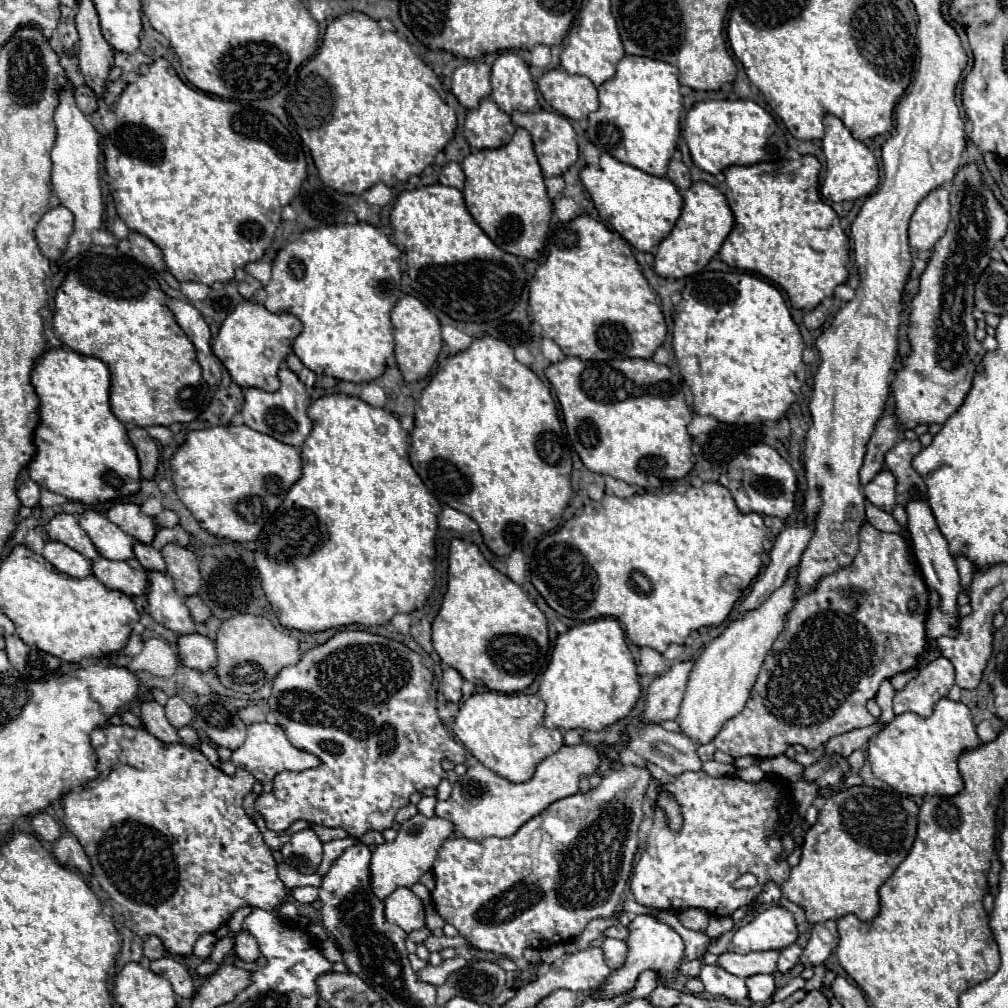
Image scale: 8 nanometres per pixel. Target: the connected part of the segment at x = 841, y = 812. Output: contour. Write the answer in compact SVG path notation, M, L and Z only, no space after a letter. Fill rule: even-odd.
M850 787L840 793L832 793L824 799L824 807L820 809L816 825L812 825L804 837L802 859L792 869L790 879L782 883L782 895L804 909L806 919L810 923L822 923L828 919L840 919L846 913L854 913L862 921L872 921L880 913L878 889L892 875L892 871L904 861L908 855L914 835L916 835L916 817L918 805L898 795L894 789L884 791L876 787ZM872 791L880 791L880 797L874 797Z

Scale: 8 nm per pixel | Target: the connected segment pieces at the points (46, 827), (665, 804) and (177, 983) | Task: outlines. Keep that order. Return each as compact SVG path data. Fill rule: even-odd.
M40 811L36 813L32 819L30 819L30 827L34 829L36 835L40 835L44 841L56 841L60 835L62 835L62 829L60 825L46 813L46 811Z
M660 789L660 795L658 795L658 801L656 801L656 803L664 809L670 827L672 827L672 829L680 829L680 825L682 825L682 815L680 815L680 807L676 805L676 801Z
M172 957L156 959L156 961L152 961L150 969L156 971L158 975L166 977L172 983L176 995L180 995L180 997L192 997L194 995L194 981L192 981L188 969L182 963L178 963L176 959L172 959Z

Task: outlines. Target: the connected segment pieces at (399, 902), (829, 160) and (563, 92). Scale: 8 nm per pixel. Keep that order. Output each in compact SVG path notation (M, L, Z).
M398 887L392 895L384 899L384 905L386 919L406 933L424 927L424 905L408 887Z
M826 115L824 117L824 129L826 135L822 139L822 151L826 157L826 177L822 183L822 197L826 201L856 201L858 197L866 197L870 195L880 181L878 175L878 163L874 159L874 155L868 151L868 147L862 141L856 141L850 131L844 127L844 123L834 117L834 115Z
M552 69L538 79L544 101L568 119L584 119L598 107L596 87L588 77L568 75L564 69Z

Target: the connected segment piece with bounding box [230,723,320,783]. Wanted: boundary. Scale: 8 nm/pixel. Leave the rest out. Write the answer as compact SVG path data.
M252 723L252 725L248 725L246 741L244 741L236 751L232 751L230 761L232 761L236 767L242 767L242 769L246 769L248 773L252 773L260 783L272 781L274 775L280 773L280 771L284 771L284 769L302 771L302 769L318 767L318 765L320 765L320 759L318 759L316 755L296 749L296 747L286 739L282 727L270 725L270 723Z

